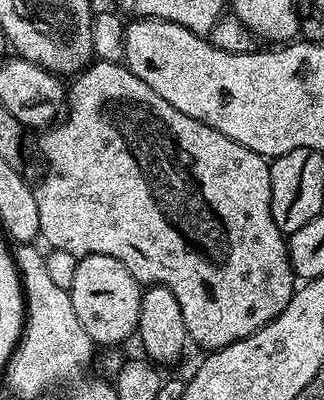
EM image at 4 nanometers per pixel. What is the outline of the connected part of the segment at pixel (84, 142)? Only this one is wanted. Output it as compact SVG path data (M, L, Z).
M99 60L93 61L91 66L81 70L79 74L71 79L71 84L66 90L66 114L68 112L68 119L65 122L57 121L47 127L39 136L40 138L40 154L48 161L48 170L52 174L48 174L44 178L44 182L35 183L34 189L36 192L36 203L38 204L38 224L40 225L40 238L43 241L48 241L48 246L53 250L65 250L77 256L78 259L86 257L88 254L101 254L102 256L110 256L120 261L125 265L126 271L130 272L134 280L143 284L145 287L155 286L157 284L170 288L170 292L174 292L174 297L178 300L178 308L182 308L182 320L186 320L186 332L189 339L193 343L197 342L200 346L205 346L205 351L215 352L221 350L223 346L228 346L232 342L237 342L239 338L247 338L249 334L253 333L257 328L268 325L273 317L286 309L290 304L292 295L294 293L294 273L292 265L288 259L288 247L286 245L285 235L281 234L280 229L274 224L272 213L270 212L270 162L269 159L264 158L261 154L255 154L252 150L246 148L230 140L226 136L222 136L214 130L202 124L198 120L194 120L190 116L186 116L182 112L178 112L178 108L174 108L174 104L170 104L166 100L162 100L162 96L158 96L158 92L154 92L154 88L150 88L142 80L138 80L138 76L134 76L128 71L128 67L120 62L102 62Z

